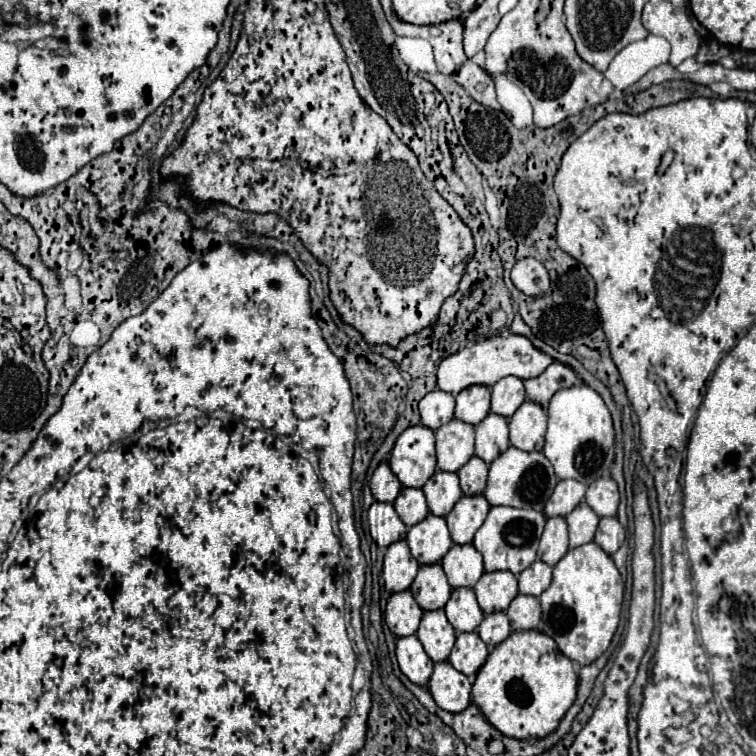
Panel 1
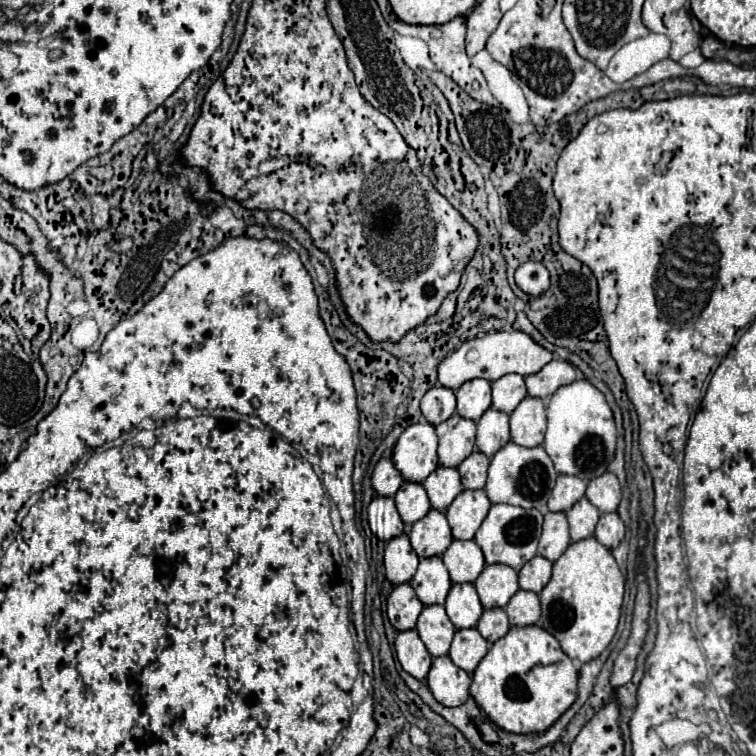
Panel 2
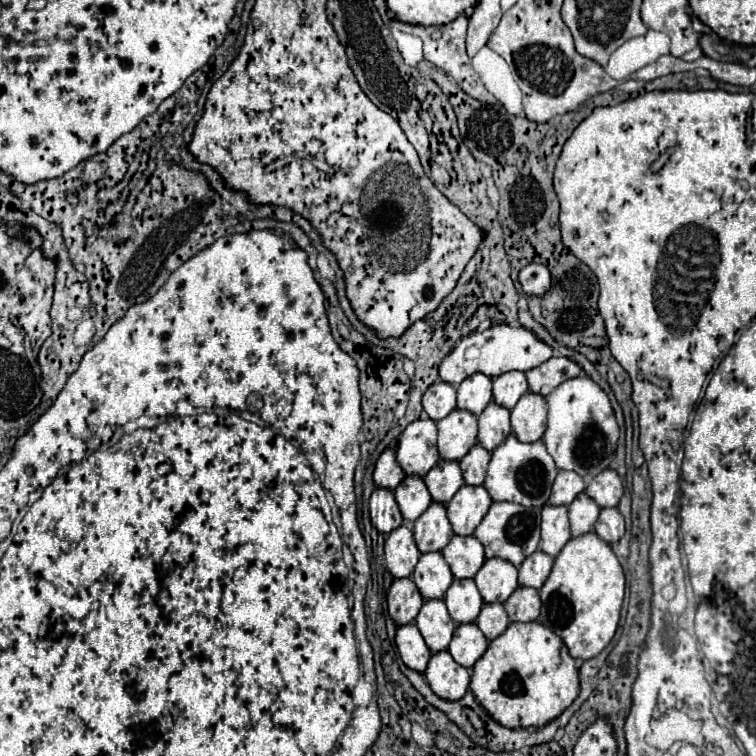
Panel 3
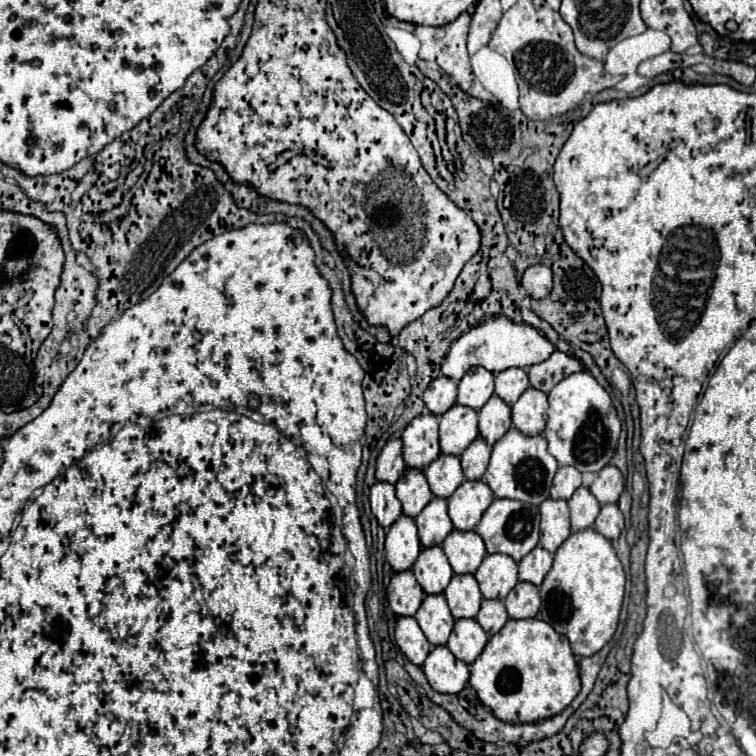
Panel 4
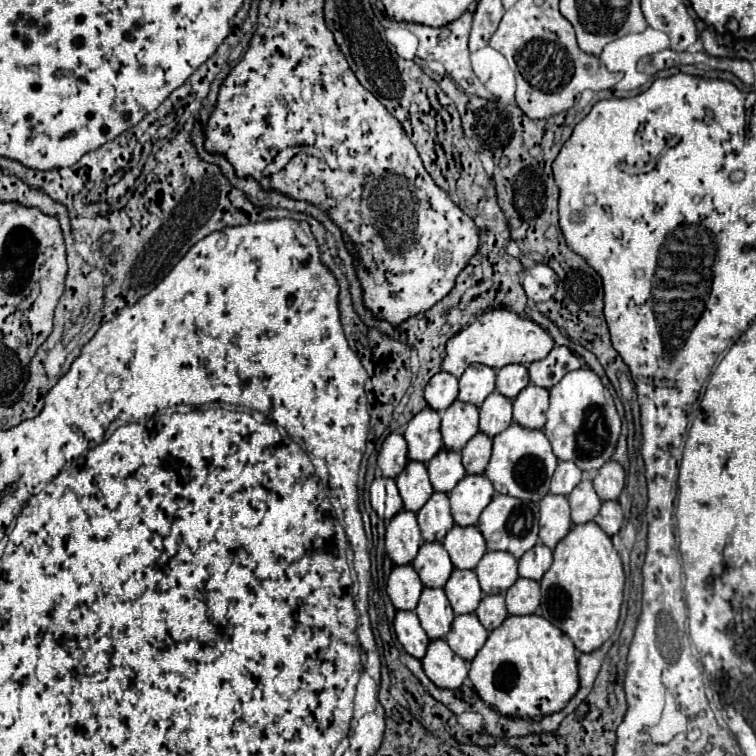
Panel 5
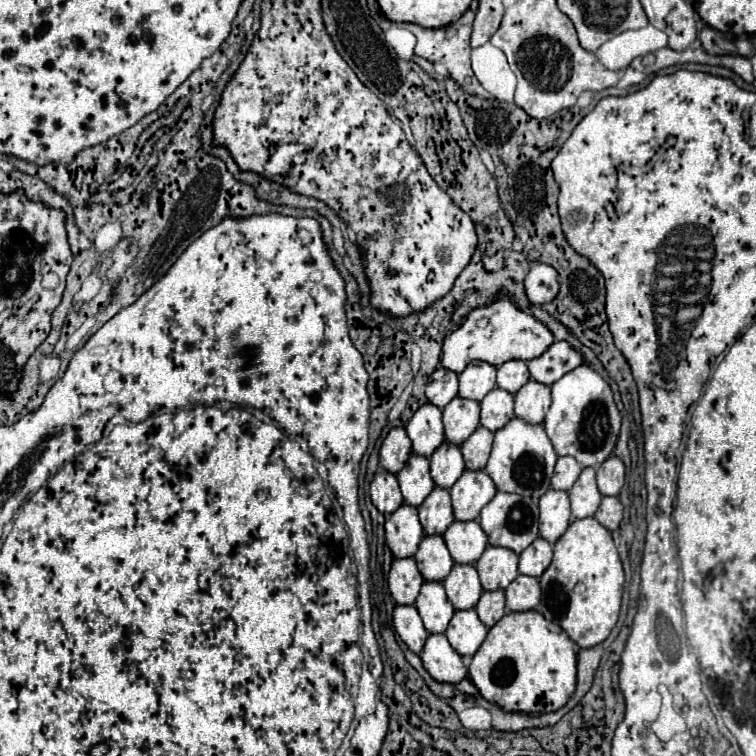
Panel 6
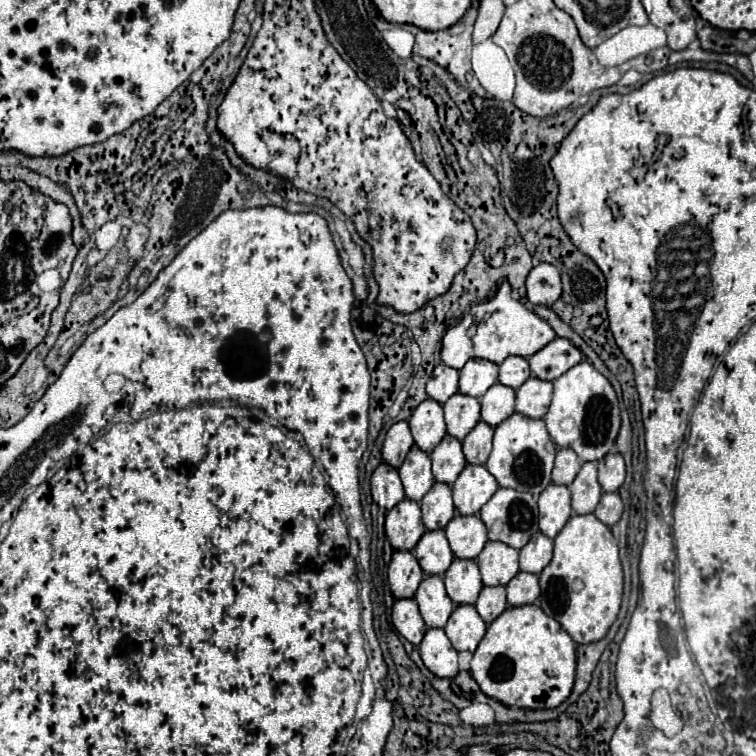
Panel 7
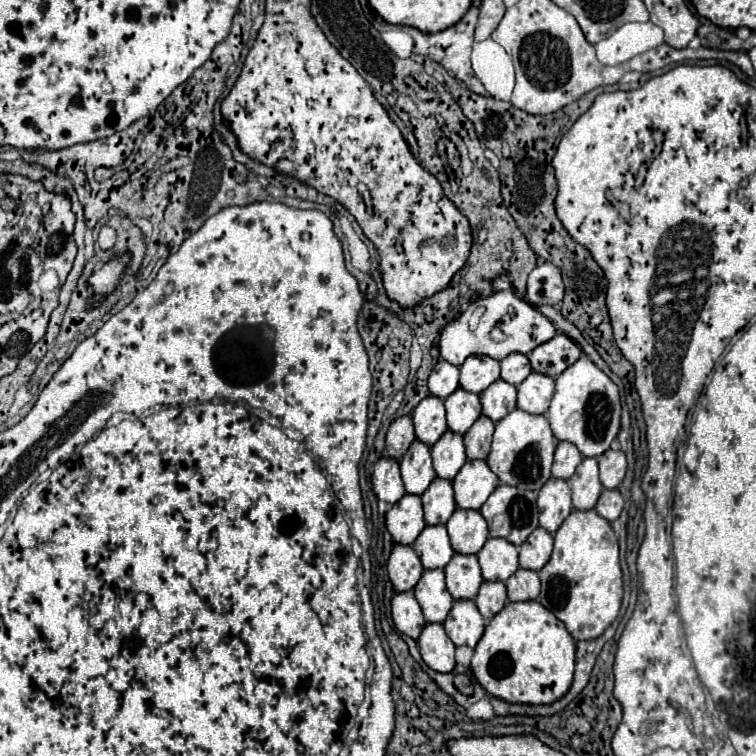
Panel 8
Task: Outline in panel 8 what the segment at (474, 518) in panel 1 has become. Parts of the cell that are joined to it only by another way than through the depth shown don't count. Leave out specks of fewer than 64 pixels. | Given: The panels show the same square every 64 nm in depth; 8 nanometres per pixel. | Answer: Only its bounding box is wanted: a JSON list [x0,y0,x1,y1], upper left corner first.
[452,460,500,510]

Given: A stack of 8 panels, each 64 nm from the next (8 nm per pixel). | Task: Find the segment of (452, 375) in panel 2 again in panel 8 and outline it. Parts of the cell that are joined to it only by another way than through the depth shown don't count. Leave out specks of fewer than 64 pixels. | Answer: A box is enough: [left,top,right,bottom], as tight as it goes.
[438,290,556,366]

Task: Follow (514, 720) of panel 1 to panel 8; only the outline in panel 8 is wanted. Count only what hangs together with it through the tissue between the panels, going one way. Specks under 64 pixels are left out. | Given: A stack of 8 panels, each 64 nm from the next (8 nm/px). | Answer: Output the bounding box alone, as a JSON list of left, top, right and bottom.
[472,602,576,704]

